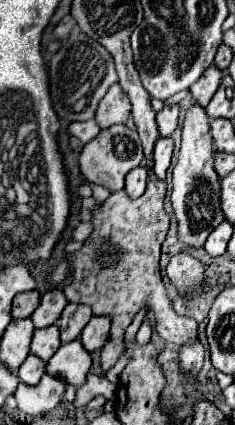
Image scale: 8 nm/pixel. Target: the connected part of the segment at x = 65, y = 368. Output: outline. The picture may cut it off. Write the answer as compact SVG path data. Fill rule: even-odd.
M74 339L58 347L58 351L48 361L46 371L50 375L64 379L66 383L80 387L86 381L90 365L92 365L92 355L84 349L80 339Z

